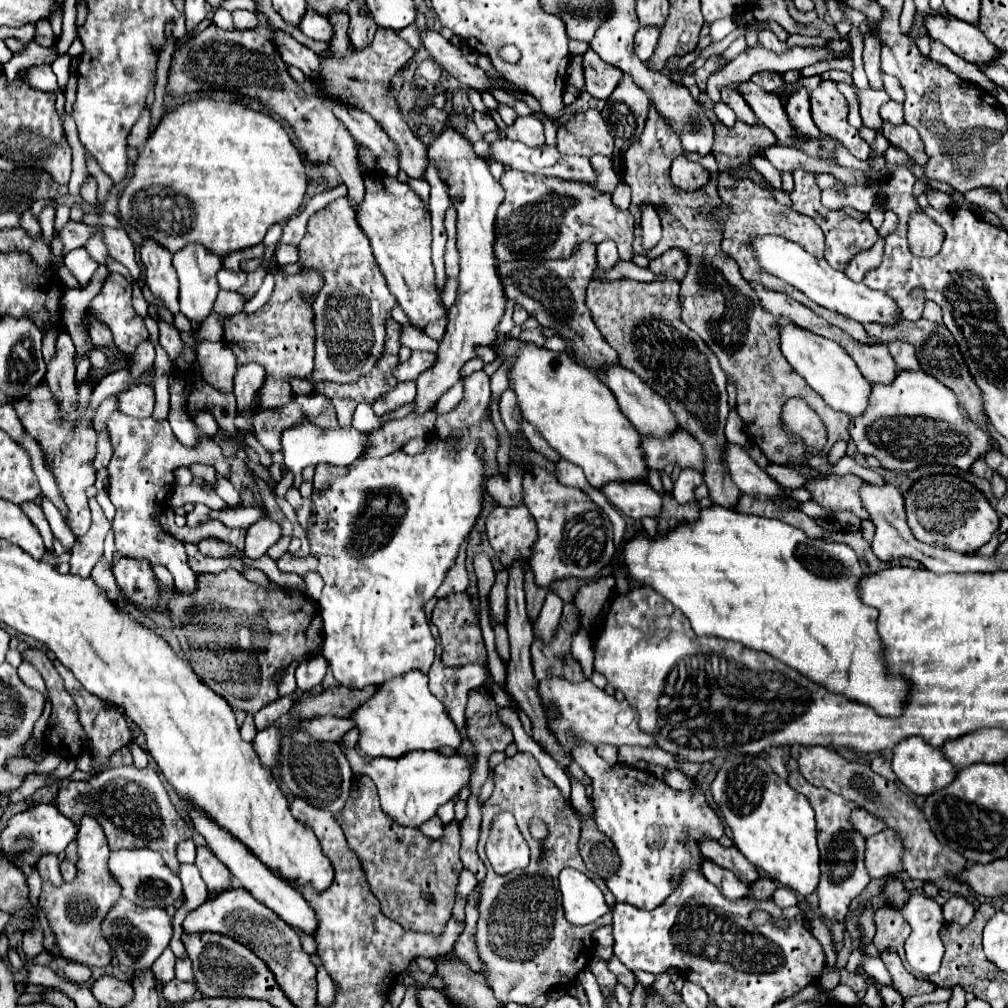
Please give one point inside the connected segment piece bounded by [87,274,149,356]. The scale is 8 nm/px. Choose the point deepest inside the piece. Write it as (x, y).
(112, 306)

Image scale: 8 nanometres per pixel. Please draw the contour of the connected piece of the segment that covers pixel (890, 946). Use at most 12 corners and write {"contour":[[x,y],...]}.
{"contour":[[896,908],[875,910],[879,952],[895,950],[904,966],[911,927]]}

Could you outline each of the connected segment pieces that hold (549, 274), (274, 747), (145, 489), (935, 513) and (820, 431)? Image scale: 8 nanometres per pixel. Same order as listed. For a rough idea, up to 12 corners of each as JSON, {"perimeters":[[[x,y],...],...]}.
{"perimeters":[[[597,246],[501,262],[505,296],[567,340],[577,364],[619,364],[585,306]],[[275,726],[259,730],[253,746],[267,768],[279,772]],[[113,412],[109,500],[121,556],[165,566],[193,592],[185,548],[155,516],[177,468],[229,478],[213,438],[193,448],[169,420]],[[957,476],[905,494],[917,540],[979,550],[999,528],[987,498]],[[799,398],[783,406],[783,428],[809,446],[825,444],[819,416]]]}

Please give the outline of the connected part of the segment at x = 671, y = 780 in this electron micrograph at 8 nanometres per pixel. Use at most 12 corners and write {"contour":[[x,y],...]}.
{"contour":[[667,770],[663,782],[675,790],[691,790],[691,780],[681,770]]}

